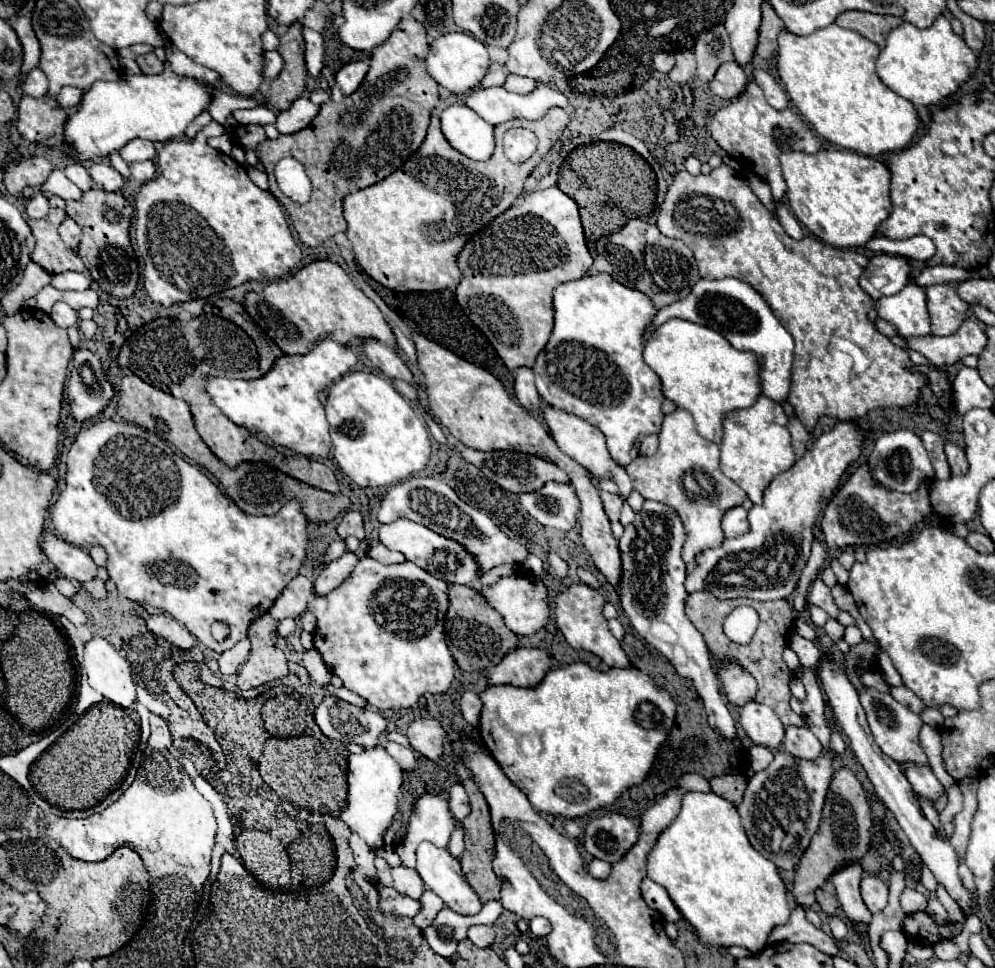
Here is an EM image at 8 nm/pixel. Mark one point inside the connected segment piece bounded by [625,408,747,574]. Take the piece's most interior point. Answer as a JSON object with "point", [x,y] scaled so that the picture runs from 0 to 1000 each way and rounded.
{"point":[687,489]}

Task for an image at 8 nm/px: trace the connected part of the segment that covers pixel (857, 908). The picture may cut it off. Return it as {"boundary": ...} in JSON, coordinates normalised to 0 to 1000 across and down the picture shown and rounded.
{"boundary":[[[863,890],[849,893],[835,903],[835,911],[839,913],[841,928],[855,952],[863,952],[863,950],[875,952],[875,942],[867,934],[867,928],[863,921],[865,903],[867,903],[867,899],[865,899]]]}

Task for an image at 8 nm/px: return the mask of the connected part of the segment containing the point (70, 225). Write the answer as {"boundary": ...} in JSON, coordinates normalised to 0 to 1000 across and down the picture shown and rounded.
{"boundary":[[[67,225],[61,236],[59,236],[61,248],[65,250],[65,254],[69,258],[73,258],[73,262],[79,262],[79,248],[81,248],[81,236],[75,231],[73,225]]]}

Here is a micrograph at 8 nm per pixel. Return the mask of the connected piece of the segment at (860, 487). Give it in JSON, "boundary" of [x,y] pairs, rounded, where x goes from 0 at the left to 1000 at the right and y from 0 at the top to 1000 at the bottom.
{"boundary":[[[867,479],[861,488],[847,500],[847,504],[837,512],[831,521],[825,548],[829,552],[831,566],[847,566],[859,562],[883,562],[899,556],[906,550],[912,550],[918,541],[936,533],[936,519],[934,519],[934,500],[926,500],[922,508],[906,510],[895,508],[883,502],[873,488],[873,481]]]}

